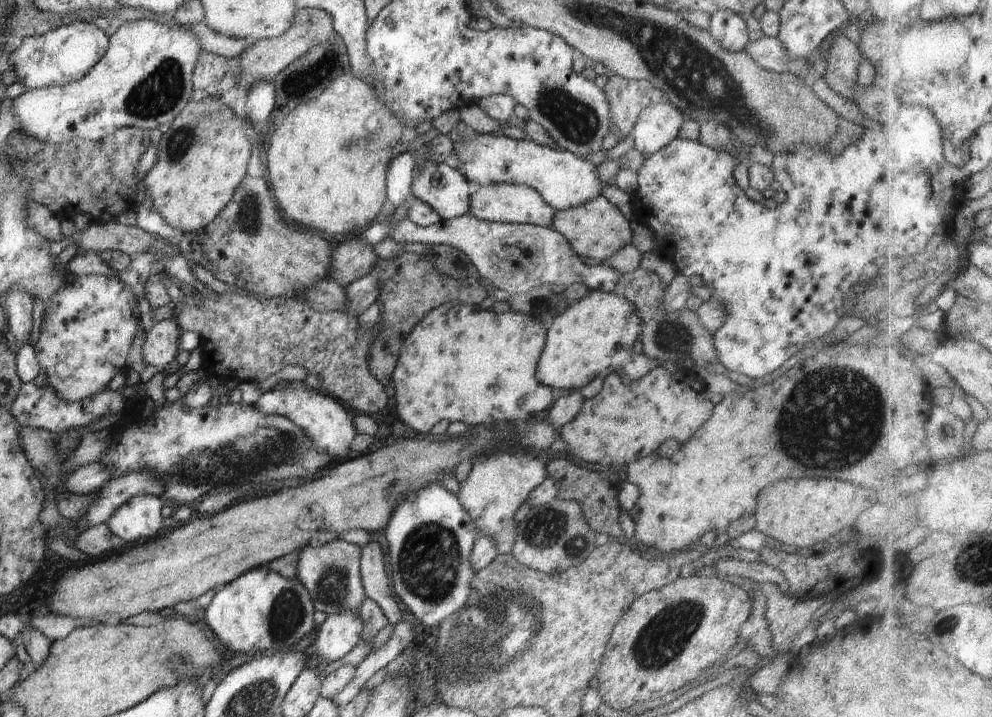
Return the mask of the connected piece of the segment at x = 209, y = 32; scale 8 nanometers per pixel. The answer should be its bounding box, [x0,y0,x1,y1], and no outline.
[185,22,254,60]

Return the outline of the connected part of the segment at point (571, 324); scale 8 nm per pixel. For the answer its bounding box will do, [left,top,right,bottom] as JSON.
[536,289,641,393]

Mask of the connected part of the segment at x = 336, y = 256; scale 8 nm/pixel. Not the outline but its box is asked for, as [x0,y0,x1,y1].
[329,238,380,289]

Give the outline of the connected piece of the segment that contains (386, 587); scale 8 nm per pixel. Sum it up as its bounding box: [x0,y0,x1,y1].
[359,541,406,626]

